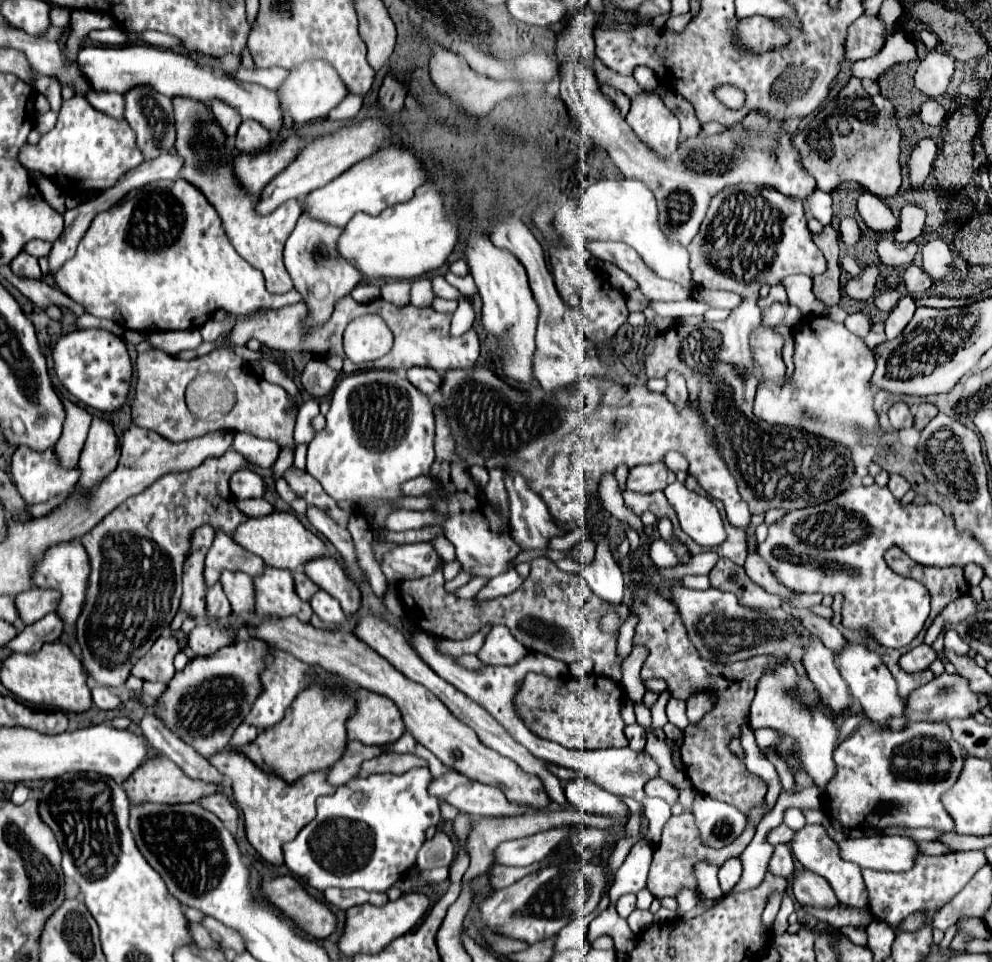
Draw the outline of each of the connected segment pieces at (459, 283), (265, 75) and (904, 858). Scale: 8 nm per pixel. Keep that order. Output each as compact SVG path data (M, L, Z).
M447 271L447 273L445 273L445 279L447 279L453 287L457 287L463 295L475 295L475 293L477 293L477 285L475 285L475 281L473 281L471 275L459 277L459 275L453 275L451 271Z
M241 67L235 77L239 81L251 81L251 83L259 83L267 89L277 89L283 83L283 77L287 77L287 71L281 67L271 67L271 69L257 69L257 71L247 71L245 67Z
M847 837L839 843L843 861L857 863L861 869L875 871L907 871L919 855L917 843L909 837Z

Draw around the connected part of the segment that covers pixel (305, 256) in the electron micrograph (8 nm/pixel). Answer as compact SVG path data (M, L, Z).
M303 215L297 221L297 225L285 245L287 273L293 279L293 287L303 295L303 303L307 305L307 317L303 319L303 327L325 325L329 321L329 317L333 315L337 301L341 301L345 295L349 295L351 289L357 287L361 281L361 273L335 253L341 231L343 229L339 229L339 227L323 225L321 221L315 221L311 217Z

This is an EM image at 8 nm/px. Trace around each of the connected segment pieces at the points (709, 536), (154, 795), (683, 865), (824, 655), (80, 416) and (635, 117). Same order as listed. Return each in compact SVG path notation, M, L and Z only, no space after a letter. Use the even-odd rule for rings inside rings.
M675 481L667 485L665 497L669 503L677 509L679 515L685 519L693 519L693 531L689 529L689 535L697 535L697 543L705 547L717 547L727 539L723 519L719 517L717 507L703 495L697 495L689 491L683 483Z
M157 755L153 759L149 759L145 765L141 765L139 769L135 769L135 773L131 773L125 783L123 789L129 797L129 803L137 805L137 803L189 803L189 801L199 801L201 797L219 791L217 785L207 785L203 781L195 781L195 779L187 779L187 775L165 755Z
M681 813L679 817L671 817L665 827L663 827L663 835L661 835L661 843L657 845L657 851L653 853L653 863L651 863L651 871L649 871L649 879L647 879L647 889L653 893L653 897L675 897L681 889L695 889L695 877L693 877L693 865L701 859L715 863L715 865L723 865L727 859L731 857L739 857L743 853L743 849L749 845L751 841L751 833L743 833L743 837L737 837L731 845L725 845L721 849L713 849L709 845L705 845L699 837L699 829L693 821L691 813Z
M811 637L811 645L805 649L803 665L807 669L807 675L819 689L823 701L839 715L847 713L853 707L851 695L847 691L847 683L843 681L839 669L835 667L833 653L821 645L817 637Z
M55 389L55 393L61 397L65 413L67 413L61 439L55 445L55 455L59 457L59 463L65 469L71 469L75 465L75 461L79 461L79 453L83 449L87 429L89 429L89 423L91 423L91 415L87 413L87 409L83 409L77 403L71 403L69 399L65 399L59 389Z
M663 87L651 93L637 93L631 99L627 123L641 141L651 145L661 157L667 157L677 149L679 119L663 105L663 95Z

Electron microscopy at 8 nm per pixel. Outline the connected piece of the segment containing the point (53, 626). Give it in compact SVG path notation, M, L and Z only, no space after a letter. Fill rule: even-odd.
M49 613L47 617L27 625L15 639L7 643L7 647L13 653L37 653L43 643L57 641L61 631L63 631L63 621L55 613Z

